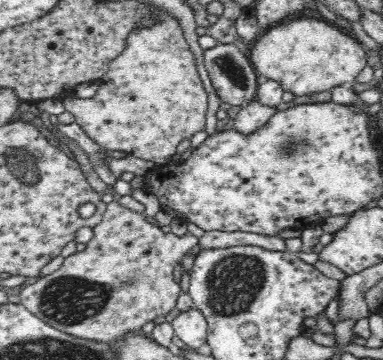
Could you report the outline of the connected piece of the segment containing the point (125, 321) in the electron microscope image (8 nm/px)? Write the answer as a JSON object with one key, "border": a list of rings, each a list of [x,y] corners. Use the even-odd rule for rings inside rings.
{"border":[[[112,201],[106,204],[106,209],[99,224],[89,228],[93,237],[86,242],[82,251],[75,251],[64,258],[58,269],[52,273],[39,277],[37,281],[21,289],[19,292],[20,303],[33,315],[47,323],[49,326],[59,329],[71,336],[85,340],[113,343],[119,340],[125,332],[140,330],[141,326],[155,316],[165,316],[172,308],[175,308],[177,296],[182,290],[175,281],[175,266],[190,252],[193,246],[199,246],[199,250],[229,248],[237,245],[251,245],[266,248],[267,250],[285,250],[281,237],[259,235],[251,232],[205,232],[201,238],[192,235],[176,236],[173,233],[161,231],[161,227],[148,222],[144,213],[138,213],[121,207],[119,203]]]}

